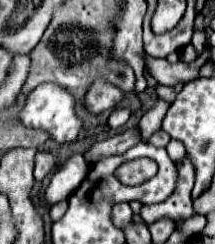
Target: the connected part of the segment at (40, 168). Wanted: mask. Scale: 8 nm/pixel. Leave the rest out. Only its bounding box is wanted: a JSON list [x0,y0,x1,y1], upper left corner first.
[35,151,59,182]

